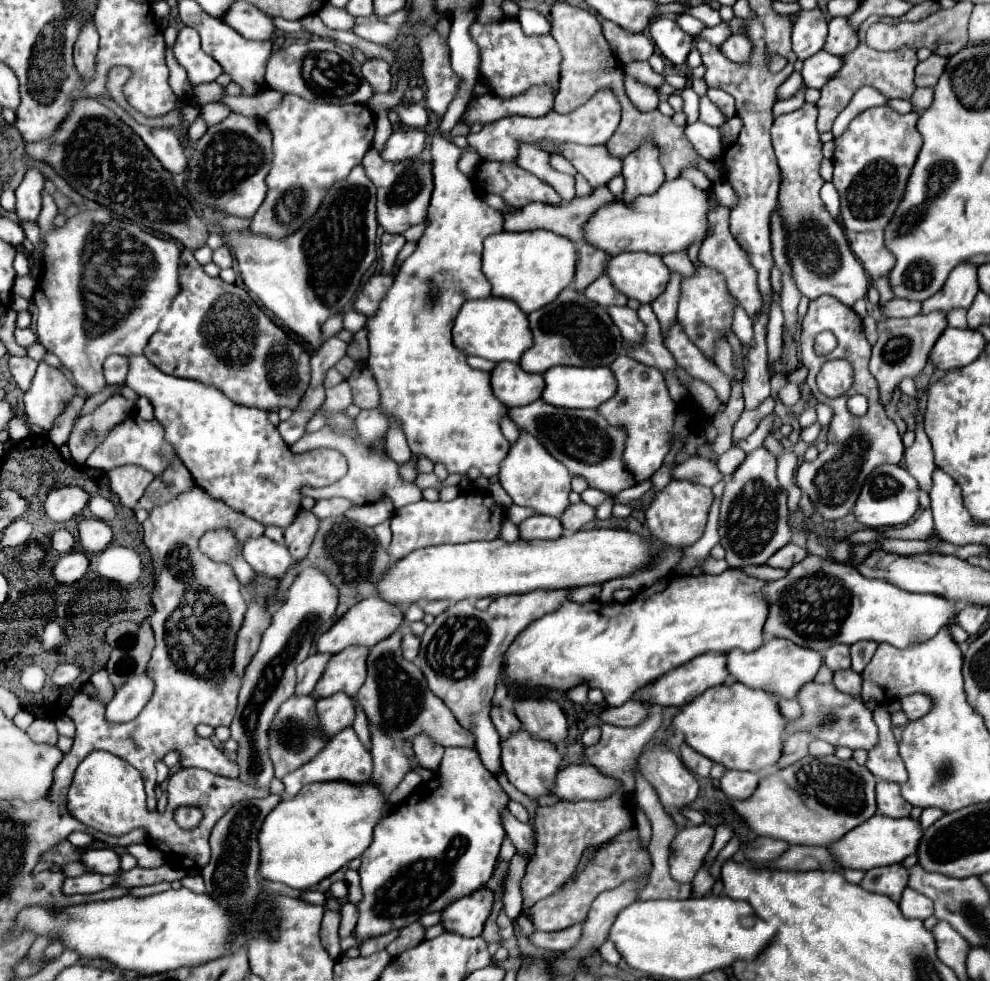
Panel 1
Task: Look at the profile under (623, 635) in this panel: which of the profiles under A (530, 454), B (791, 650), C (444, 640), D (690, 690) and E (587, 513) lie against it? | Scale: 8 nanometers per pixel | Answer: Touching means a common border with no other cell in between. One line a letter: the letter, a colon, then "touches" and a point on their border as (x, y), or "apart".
A: apart
B: touches (743, 650)
C: touches (527, 625)
D: touches (675, 667)
E: apart

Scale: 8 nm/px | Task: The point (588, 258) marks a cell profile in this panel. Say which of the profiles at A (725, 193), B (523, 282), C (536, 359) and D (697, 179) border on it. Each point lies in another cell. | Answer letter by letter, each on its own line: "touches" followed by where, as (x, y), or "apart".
A: apart
B: touches (575, 265)
C: touches (576, 290)
D: apart

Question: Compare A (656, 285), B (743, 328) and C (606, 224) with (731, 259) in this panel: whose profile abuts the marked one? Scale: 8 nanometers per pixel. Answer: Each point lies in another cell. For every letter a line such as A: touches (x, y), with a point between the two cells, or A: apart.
A: apart
B: touches (743, 308)
C: touches (707, 224)

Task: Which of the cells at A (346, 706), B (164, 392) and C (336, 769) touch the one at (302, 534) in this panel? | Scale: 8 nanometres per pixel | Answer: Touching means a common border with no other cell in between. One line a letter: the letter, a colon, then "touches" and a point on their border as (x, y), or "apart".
A: apart
B: touches (293, 520)
C: apart

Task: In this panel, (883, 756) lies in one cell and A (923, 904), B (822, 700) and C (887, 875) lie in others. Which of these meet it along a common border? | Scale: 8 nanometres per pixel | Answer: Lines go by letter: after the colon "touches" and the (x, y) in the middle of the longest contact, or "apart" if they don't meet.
A: apart
B: touches (877, 730)
C: apart

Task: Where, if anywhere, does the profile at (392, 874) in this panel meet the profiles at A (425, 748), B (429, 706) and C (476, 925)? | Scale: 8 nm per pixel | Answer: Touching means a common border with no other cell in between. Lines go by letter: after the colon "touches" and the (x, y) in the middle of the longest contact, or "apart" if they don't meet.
A: touches (440, 761)
B: touches (460, 746)
C: touches (461, 897)

